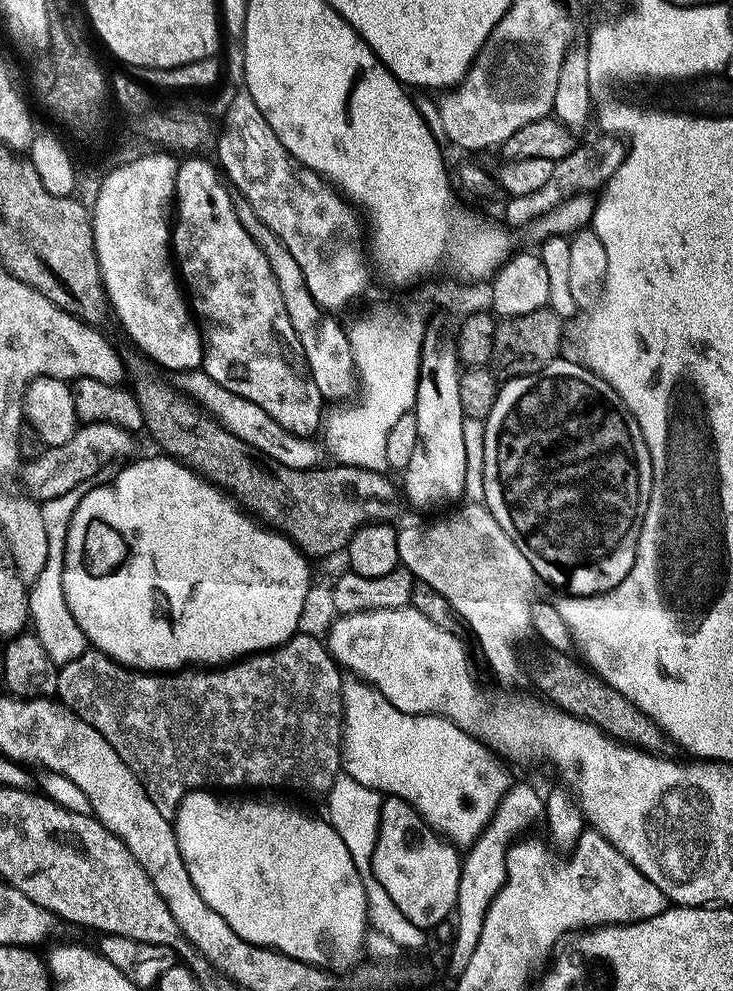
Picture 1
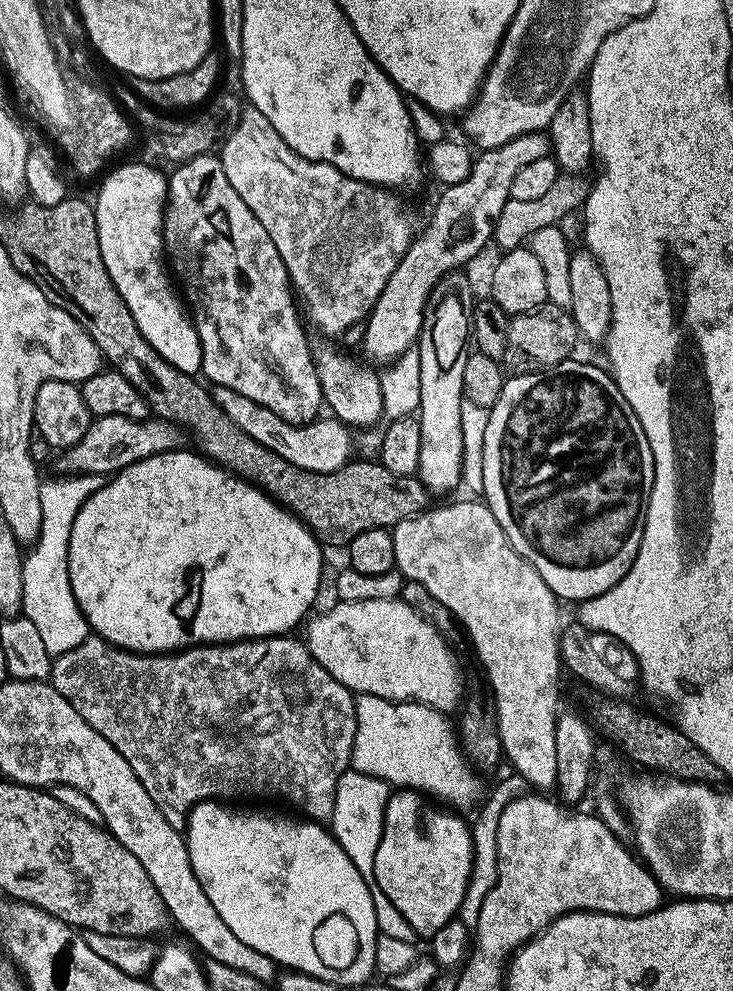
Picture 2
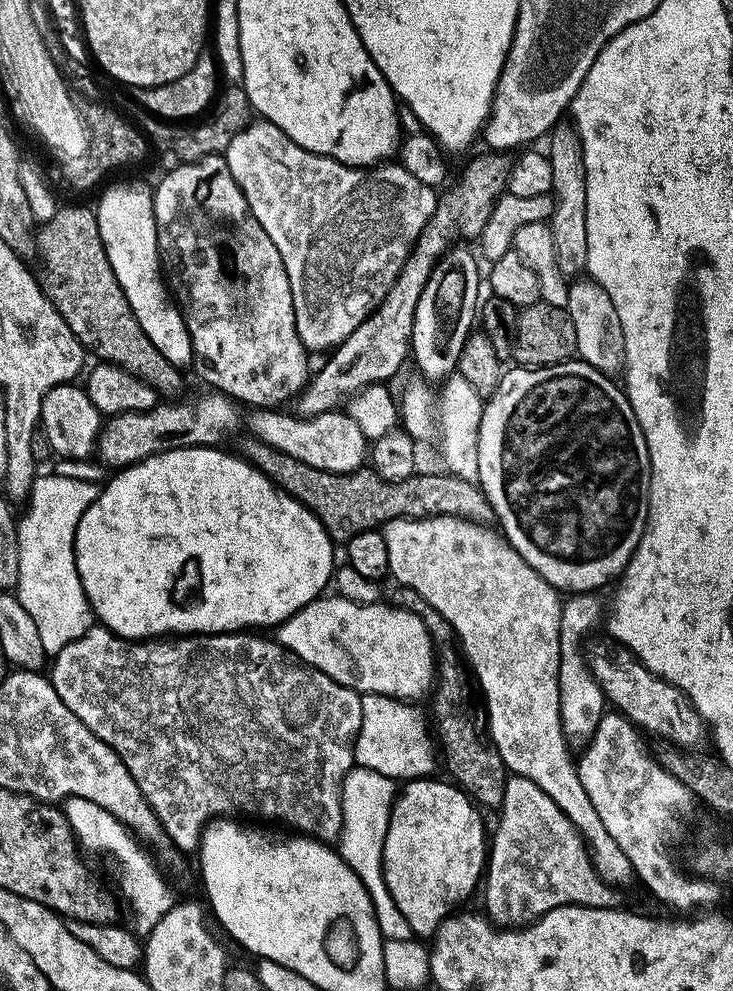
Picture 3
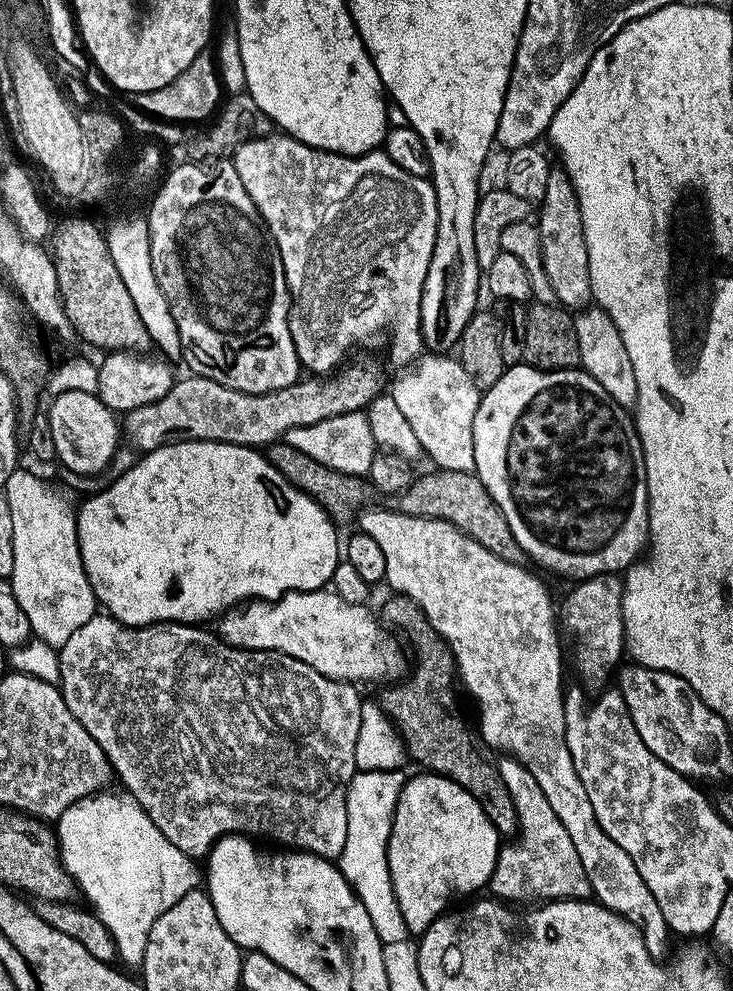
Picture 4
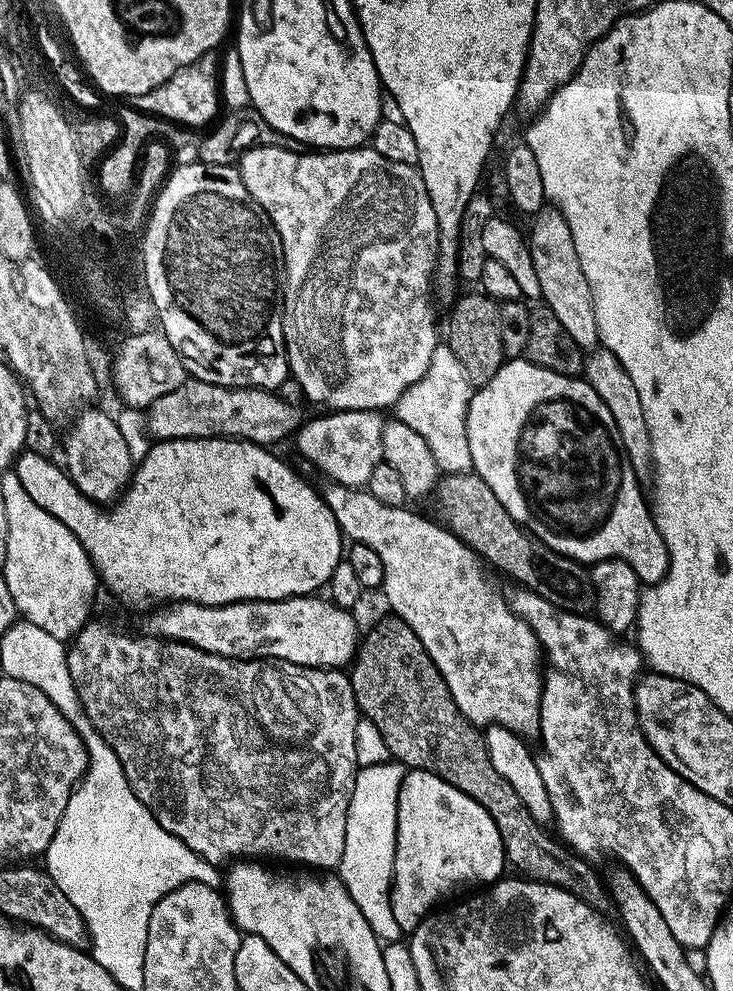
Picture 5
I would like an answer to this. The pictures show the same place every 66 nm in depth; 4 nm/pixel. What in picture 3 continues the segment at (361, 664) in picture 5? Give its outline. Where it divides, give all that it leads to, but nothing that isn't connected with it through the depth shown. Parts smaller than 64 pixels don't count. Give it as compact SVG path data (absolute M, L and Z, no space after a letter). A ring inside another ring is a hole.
M396 584L393 589L392 597L390 597L391 603L397 608L405 608L406 611L418 616L432 638L436 689L432 692L430 724L434 729L435 739L438 741L438 752L442 757L443 767L444 764L448 767L449 774L453 776L449 777L467 792L481 809L498 810L504 801L506 769L502 758L496 753L495 746L482 731L481 725L480 728L476 725L471 700L473 685L466 675L466 668L462 663L461 653L458 651L456 633L448 625L446 618L442 618L442 614L438 614L438 610L434 610L434 606L430 606L430 602L422 598L422 594L418 594L418 590L405 584ZM464 672L466 677L464 677ZM434 727L436 727L436 732ZM438 739L440 739L440 744Z

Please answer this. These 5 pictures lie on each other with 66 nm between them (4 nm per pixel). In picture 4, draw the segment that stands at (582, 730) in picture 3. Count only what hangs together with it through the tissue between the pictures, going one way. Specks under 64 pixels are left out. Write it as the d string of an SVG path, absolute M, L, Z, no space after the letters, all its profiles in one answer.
M604 573L579 581L573 585L572 592L567 596L560 613L560 624L574 638L574 662L579 674L586 680L600 680L606 674L606 664L616 663L625 655L625 626L622 614L622 598L624 597L623 579L617 573Z

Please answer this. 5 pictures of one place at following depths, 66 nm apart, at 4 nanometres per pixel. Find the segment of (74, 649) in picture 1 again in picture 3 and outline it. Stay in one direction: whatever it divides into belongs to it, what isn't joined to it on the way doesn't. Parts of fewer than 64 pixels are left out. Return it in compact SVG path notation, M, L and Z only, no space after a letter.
M37 475L26 500L28 512L17 523L19 580L14 590L38 628L45 653L50 656L76 641L94 624L92 607L78 578L73 542L82 514L100 496L100 489L99 483L80 478Z

